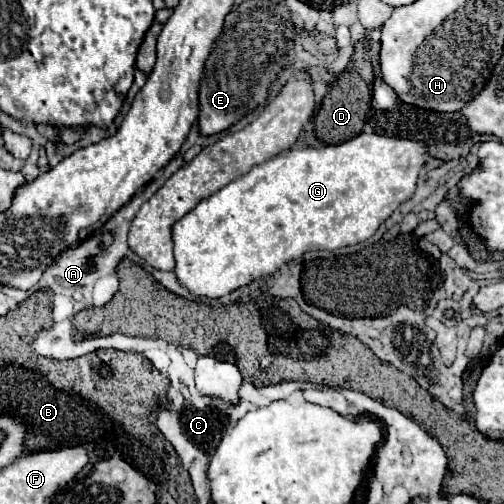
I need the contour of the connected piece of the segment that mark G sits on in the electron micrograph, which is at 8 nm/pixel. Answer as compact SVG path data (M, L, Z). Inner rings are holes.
M359 134L343 144L335 144L335 146L323 146L323 148L293 148L293 150L287 150L287 152L281 152L279 156L251 168L251 172L247 172L245 176L237 178L235 182L231 182L229 186L221 188L219 192L215 192L213 196L201 200L189 214L185 214L181 220L177 220L171 228L171 234L173 234L173 254L175 254L175 276L177 276L177 282L187 288L193 296L197 298L223 298L227 294L231 294L233 290L241 288L241 286L247 286L251 284L253 280L259 280L259 278L267 278L271 274L275 274L283 264L303 256L305 252L311 252L311 250L337 250L337 248L343 248L343 246L351 246L351 244L359 244L367 238L371 238L375 234L375 230L379 228L381 222L385 222L393 210L397 210L397 206L401 202L405 202L407 198L413 196L415 192L415 182L417 182L417 174L419 174L419 168L423 168L427 160L427 146L421 144L421 142L413 142L413 140L407 140L407 138L389 138L389 136L381 136L381 134Z

